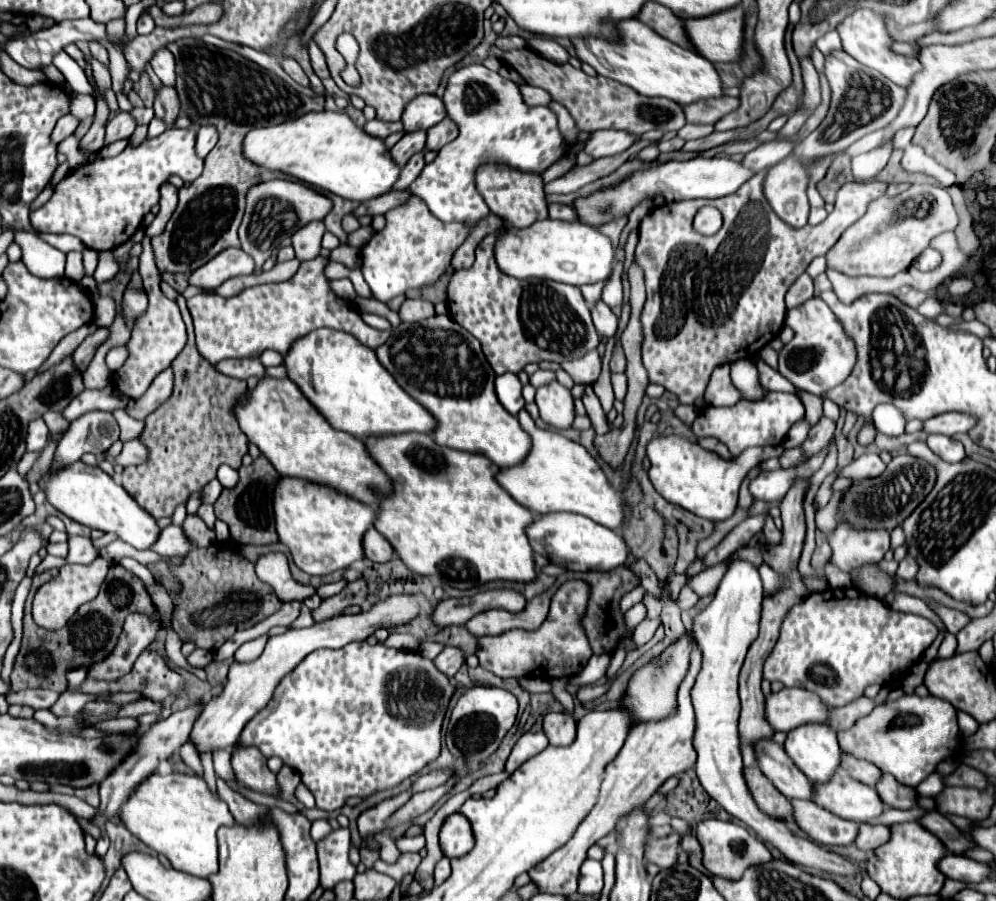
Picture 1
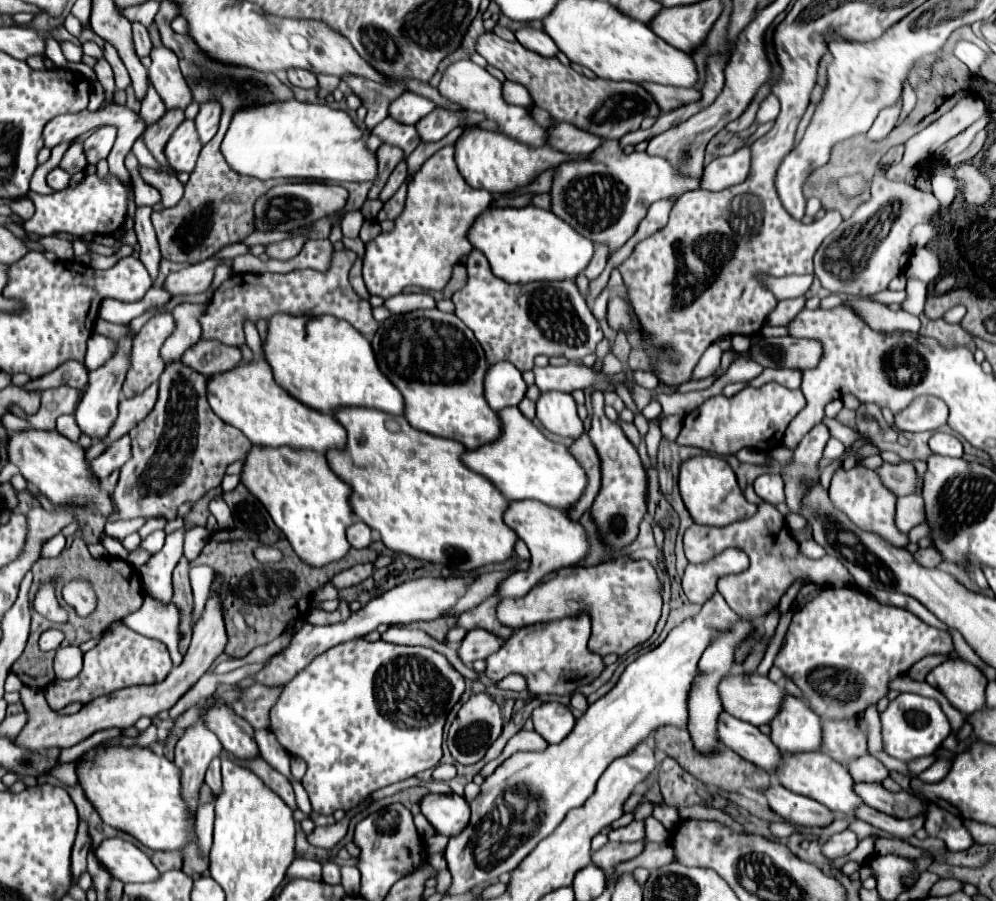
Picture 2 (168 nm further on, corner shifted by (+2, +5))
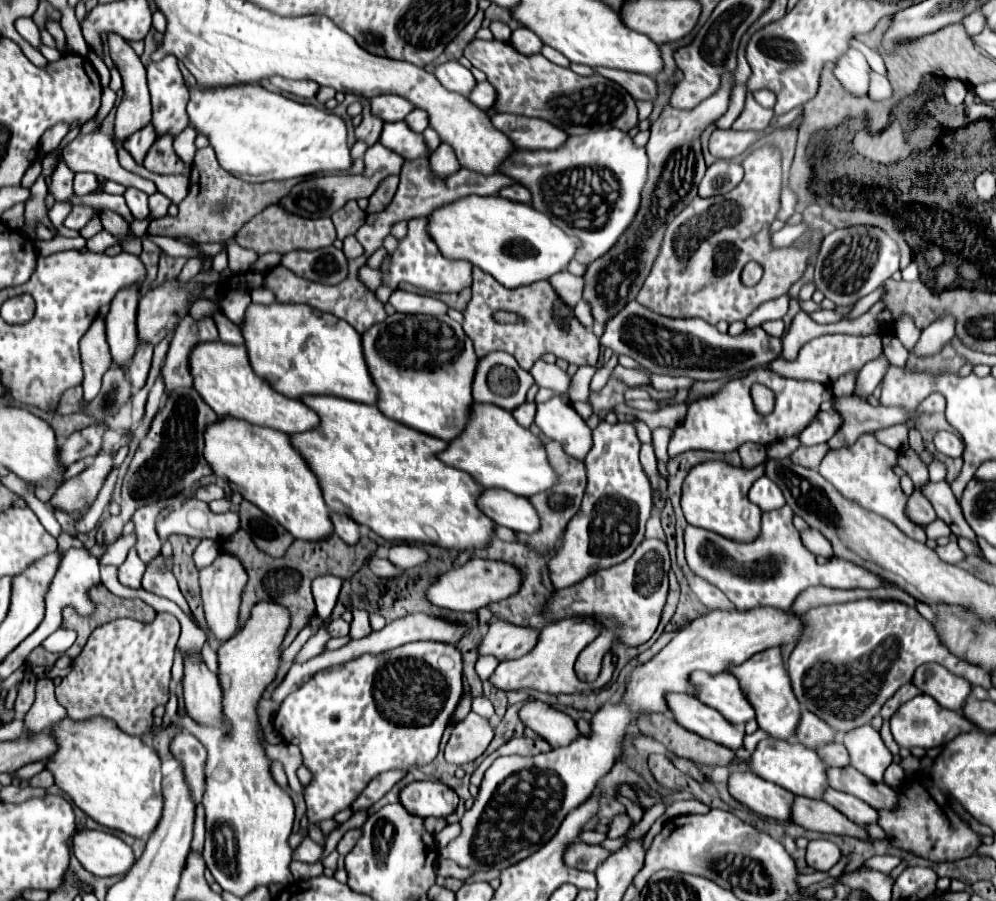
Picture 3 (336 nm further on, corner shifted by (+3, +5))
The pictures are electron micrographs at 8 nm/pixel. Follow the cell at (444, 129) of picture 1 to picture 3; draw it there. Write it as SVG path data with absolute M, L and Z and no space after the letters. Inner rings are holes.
M415 108L415 110L409 114L409 118L405 118L405 122L407 122L409 128L413 128L415 132L423 132L423 130L429 126L429 116L427 116L425 110Z

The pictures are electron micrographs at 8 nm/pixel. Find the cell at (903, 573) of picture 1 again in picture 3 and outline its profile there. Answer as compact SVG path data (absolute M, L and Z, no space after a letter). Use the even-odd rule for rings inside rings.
M949 542L947 546L937 546L935 552L937 552L939 558L941 558L943 562L947 562L947 564L957 564L957 562L961 562L961 560L965 558L965 554L959 550L957 542Z

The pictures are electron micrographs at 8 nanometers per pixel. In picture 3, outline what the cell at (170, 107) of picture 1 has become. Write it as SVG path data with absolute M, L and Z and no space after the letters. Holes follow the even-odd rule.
M163 134L153 142L143 160L143 166L155 174L181 174L185 170L185 164L173 152L171 134Z

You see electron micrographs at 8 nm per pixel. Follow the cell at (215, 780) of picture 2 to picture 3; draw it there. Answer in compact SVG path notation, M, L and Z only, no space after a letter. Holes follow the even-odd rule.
M181 730L171 742L171 752L177 762L185 762L185 774L189 778L189 786L193 786L193 800L199 804L205 794L207 748L191 732Z

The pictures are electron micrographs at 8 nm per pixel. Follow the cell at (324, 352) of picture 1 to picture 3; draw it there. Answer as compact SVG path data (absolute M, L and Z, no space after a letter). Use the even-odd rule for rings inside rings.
M249 304L241 326L251 366L277 392L301 400L311 394L331 394L353 402L377 404L379 390L367 370L361 334L345 320L309 306Z

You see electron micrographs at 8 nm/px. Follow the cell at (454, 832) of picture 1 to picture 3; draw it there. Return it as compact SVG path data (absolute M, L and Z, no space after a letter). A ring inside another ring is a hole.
M423 780L423 782L411 782L407 784L401 794L399 802L405 806L407 812L427 818L447 818L455 812L459 804L459 796L445 784Z

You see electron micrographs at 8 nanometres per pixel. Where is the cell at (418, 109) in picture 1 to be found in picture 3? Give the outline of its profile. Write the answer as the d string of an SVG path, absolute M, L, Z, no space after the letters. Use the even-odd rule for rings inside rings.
M375 96L371 98L371 110L375 116L379 116L383 122L399 122L405 120L405 116L415 106L401 98L401 96Z

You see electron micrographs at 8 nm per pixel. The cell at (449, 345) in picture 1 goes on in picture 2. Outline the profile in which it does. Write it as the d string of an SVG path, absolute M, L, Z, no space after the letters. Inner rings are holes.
M414 310L384 320L374 338L372 350L382 374L402 392L406 402L404 418L416 430L462 442L468 450L500 436L500 420L484 398L484 374L488 362L472 330L456 314Z

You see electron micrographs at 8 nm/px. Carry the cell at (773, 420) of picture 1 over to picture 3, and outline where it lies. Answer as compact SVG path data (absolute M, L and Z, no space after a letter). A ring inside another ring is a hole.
M767 368L751 370L747 376L727 382L717 394L705 400L697 400L689 404L685 420L673 430L669 442L669 456L681 454L685 450L709 450L709 452L735 452L739 446L747 442L769 446L781 438L797 436L811 418L819 412L821 402L831 400L831 388L813 382L797 382L789 378L781 378ZM759 382L775 392L775 410L769 416L761 416L755 412L751 400L751 386Z

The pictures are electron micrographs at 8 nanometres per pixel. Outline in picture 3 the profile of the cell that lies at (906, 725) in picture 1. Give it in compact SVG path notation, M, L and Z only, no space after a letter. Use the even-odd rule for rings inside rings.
M919 694L915 696L913 700L905 702L903 706L899 706L899 710L891 716L891 734L895 738L895 742L901 746L901 748L937 748L941 744L947 744L951 742L955 736L963 734L963 732L971 732L975 730L975 726L961 714L953 712L953 710L947 710L947 708L941 708L931 696L927 694Z

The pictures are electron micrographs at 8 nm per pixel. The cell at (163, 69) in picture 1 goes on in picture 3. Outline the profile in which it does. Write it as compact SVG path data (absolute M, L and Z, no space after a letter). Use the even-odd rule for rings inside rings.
M165 56L161 62L153 62L147 66L147 82L149 82L149 92L151 92L151 104L153 104L153 126L157 134L179 134L187 124L187 102L189 102L189 88L183 80L183 74L177 66L177 58Z

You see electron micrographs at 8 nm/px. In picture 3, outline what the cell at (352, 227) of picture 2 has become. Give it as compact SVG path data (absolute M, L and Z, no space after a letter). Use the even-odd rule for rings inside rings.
M347 236L345 240L343 240L343 252L345 252L345 256L347 258L359 258L359 256L363 256L363 246L357 242L357 238L355 236Z

